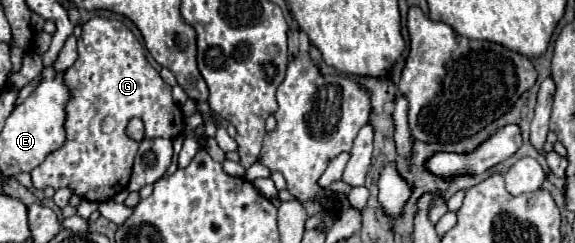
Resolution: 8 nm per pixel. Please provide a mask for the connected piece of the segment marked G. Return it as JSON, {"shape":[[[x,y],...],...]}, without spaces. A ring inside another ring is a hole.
{"shape":[[[92,18],[82,26],[82,36],[78,38],[78,58],[72,68],[64,72],[64,84],[70,90],[70,98],[66,104],[66,144],[48,154],[48,158],[32,170],[34,188],[72,188],[80,198],[92,202],[106,202],[120,190],[128,186],[132,174],[134,154],[138,150],[138,142],[126,136],[126,126],[132,118],[140,118],[144,122],[144,138],[178,138],[184,130],[184,114],[180,106],[172,98],[172,86],[168,86],[160,74],[148,64],[144,56],[144,48],[138,38],[118,20],[112,18]]]}

